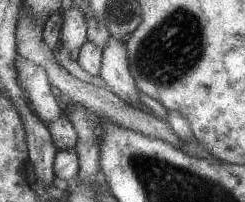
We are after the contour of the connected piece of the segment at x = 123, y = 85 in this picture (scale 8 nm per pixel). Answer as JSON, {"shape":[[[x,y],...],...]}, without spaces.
{"shape":[[[113,34],[111,38],[111,44],[103,50],[101,77],[121,100],[131,106],[141,106],[141,91],[130,69],[127,42],[122,42],[119,36]]]}

